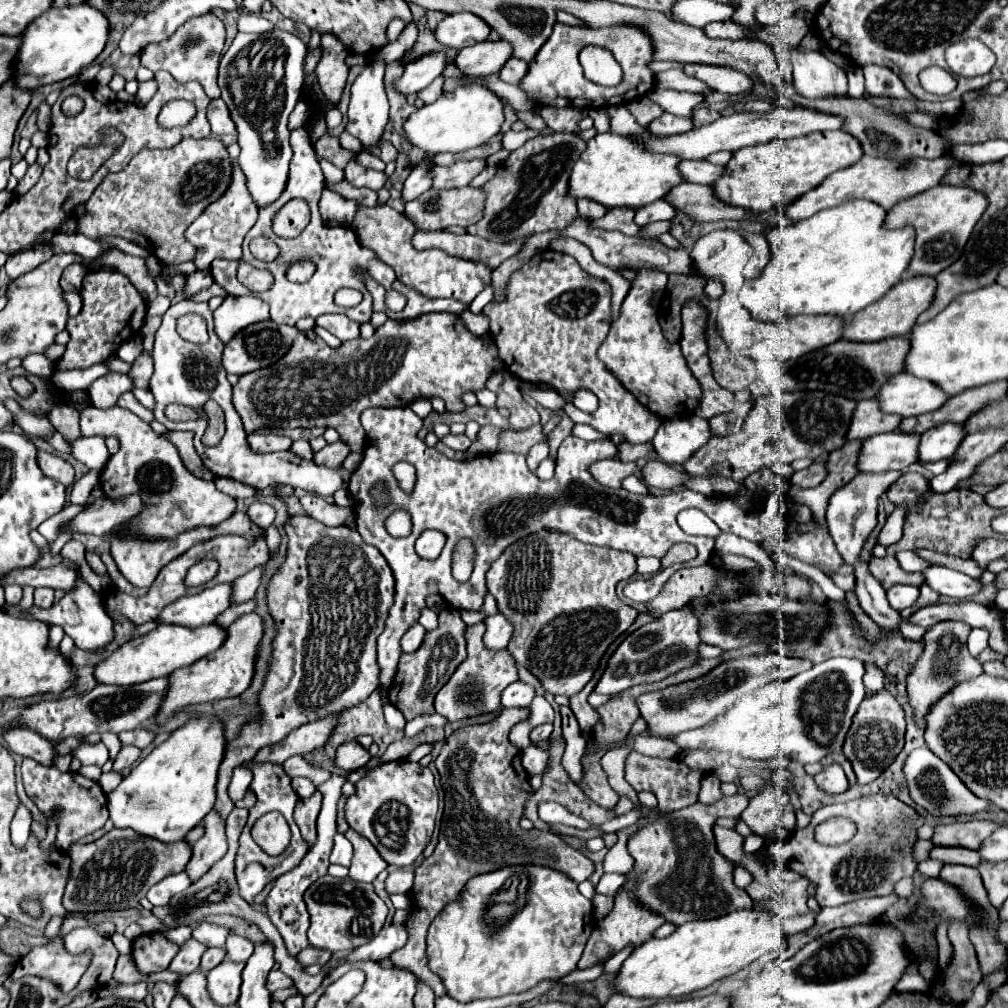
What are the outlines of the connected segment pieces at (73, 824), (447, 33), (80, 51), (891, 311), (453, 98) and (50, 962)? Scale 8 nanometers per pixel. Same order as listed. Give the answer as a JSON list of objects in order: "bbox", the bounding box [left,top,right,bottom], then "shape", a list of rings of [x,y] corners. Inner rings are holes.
[{"bbox":[23,758,107,850],"shape":[[[31,758],[23,760],[23,786],[27,796],[43,810],[45,816],[49,816],[55,808],[59,808],[57,826],[59,826],[59,848],[69,850],[71,844],[79,842],[83,836],[103,828],[107,822],[107,796],[101,790],[101,786],[81,774],[73,772],[61,772],[57,768],[43,766]]]},{"bbox":[435,12,491,50],"shape":[[[471,12],[449,14],[445,16],[445,20],[439,22],[435,30],[435,38],[441,44],[455,50],[467,48],[469,44],[473,46],[477,42],[485,42],[489,34],[491,34],[491,26]]]},{"bbox":[15,4,109,88],"shape":[[[89,4],[51,8],[37,20],[33,20],[23,34],[23,44],[15,60],[15,70],[21,74],[17,84],[23,88],[39,88],[43,84],[61,82],[65,78],[75,78],[83,68],[87,68],[105,48],[109,38],[109,20],[97,8]]]},{"bbox":[843,276,937,342],"shape":[[[907,276],[907,278],[903,278],[879,302],[853,314],[853,318],[847,320],[843,338],[853,340],[853,342],[877,342],[877,340],[891,338],[891,336],[907,336],[913,330],[917,316],[931,306],[931,302],[935,298],[935,290],[937,290],[937,282],[933,276],[911,276],[911,278]]]},{"bbox":[405,86,503,152],"shape":[[[463,86],[441,94],[433,104],[411,114],[405,122],[405,132],[407,140],[423,152],[463,152],[481,146],[499,134],[503,120],[503,104],[491,90],[483,86]]]},{"bbox":[11,938,91,992],"shape":[[[53,938],[49,944],[35,946],[25,958],[21,958],[11,974],[11,978],[21,976],[43,976],[55,980],[63,988],[63,992],[71,992],[83,972],[89,966],[91,954],[73,956],[65,950],[61,938]]]}]

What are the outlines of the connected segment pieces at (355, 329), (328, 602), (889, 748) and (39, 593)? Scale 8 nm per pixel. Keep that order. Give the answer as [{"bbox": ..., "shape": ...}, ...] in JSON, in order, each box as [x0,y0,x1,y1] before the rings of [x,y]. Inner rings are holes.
[{"bbox":[315,314,359,342],"shape":[[[325,314],[315,320],[317,326],[329,330],[333,336],[337,336],[341,342],[359,338],[359,324],[349,320],[345,314]]]},{"bbox":[213,516,395,818],"shape":[[[293,516],[285,530],[289,536],[289,552],[281,570],[271,578],[267,590],[269,610],[279,626],[279,632],[273,646],[273,662],[259,694],[261,716],[255,724],[245,724],[239,736],[227,744],[227,756],[219,768],[217,802],[213,808],[221,818],[227,818],[235,808],[227,788],[237,766],[251,760],[259,748],[283,740],[293,728],[358,706],[379,688],[375,644],[377,636],[383,632],[395,594],[395,578],[387,560],[375,546],[365,544],[363,538],[347,526],[327,528],[309,516]]]},{"bbox":[843,690,905,784],"shape":[[[881,690],[873,698],[861,702],[857,714],[853,716],[853,724],[851,724],[851,728],[845,736],[845,744],[843,744],[843,754],[851,762],[859,784],[869,784],[881,776],[881,772],[903,750],[903,742],[905,742],[903,734],[905,734],[903,708],[887,690]]]},{"bbox":[35,588,55,608],"shape":[[[37,588],[35,590],[35,606],[51,608],[53,606],[53,594],[55,594],[55,590],[51,590],[51,588]]]}]

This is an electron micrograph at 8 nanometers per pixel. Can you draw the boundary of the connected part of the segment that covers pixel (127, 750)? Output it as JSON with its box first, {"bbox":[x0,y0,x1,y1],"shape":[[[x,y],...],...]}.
{"bbox":[113,746,141,772],"shape":[[[121,746],[119,754],[117,754],[115,762],[113,762],[113,768],[115,768],[117,772],[121,772],[123,768],[127,768],[127,766],[135,764],[139,756],[141,756],[141,750],[139,750],[137,746]]]}

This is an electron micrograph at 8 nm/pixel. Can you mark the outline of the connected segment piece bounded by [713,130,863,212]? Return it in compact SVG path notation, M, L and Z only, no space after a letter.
M835 130L803 136L799 140L771 140L771 144L759 144L755 148L741 148L733 152L727 168L727 176L713 184L719 200L727 200L729 204L751 208L755 212L767 212L775 206L787 208L805 192L819 186L829 174L847 168L859 162L863 156L863 148L855 136Z

